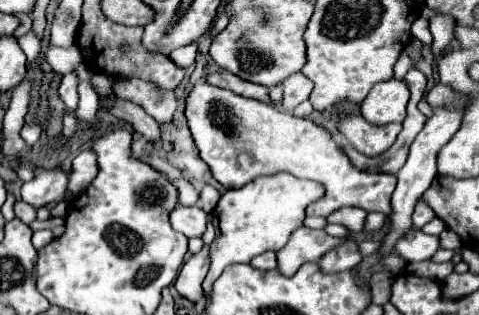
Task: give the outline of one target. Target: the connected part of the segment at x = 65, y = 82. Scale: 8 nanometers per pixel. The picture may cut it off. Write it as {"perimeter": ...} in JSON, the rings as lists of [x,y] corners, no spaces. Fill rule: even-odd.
{"perimeter":[[[75,72],[65,73],[59,81],[59,87],[57,87],[57,93],[59,97],[63,99],[63,103],[67,105],[67,109],[75,111],[78,107],[79,94],[78,94],[78,79]]]}

